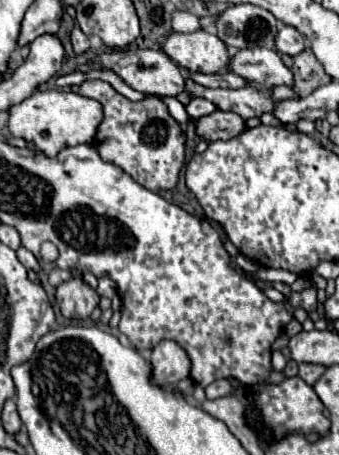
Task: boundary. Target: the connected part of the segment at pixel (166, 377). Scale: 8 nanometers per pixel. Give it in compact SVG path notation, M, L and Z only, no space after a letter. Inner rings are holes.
M163 340L151 352L151 382L159 388L173 388L179 380L187 378L191 362L185 350L173 342Z

